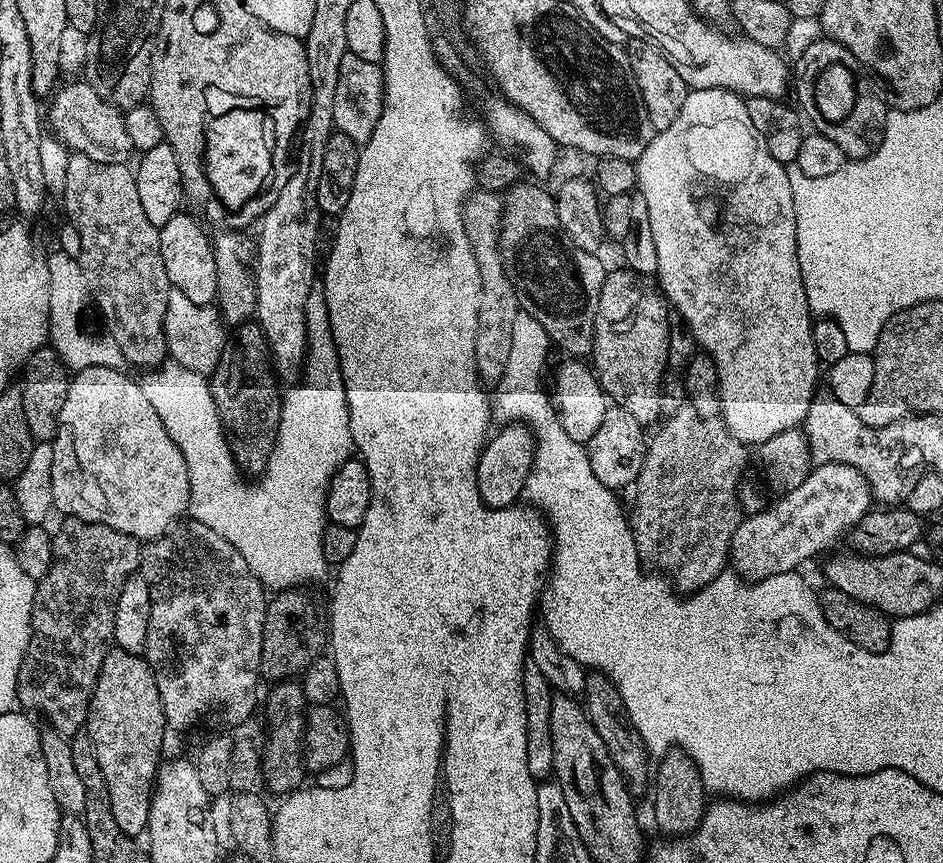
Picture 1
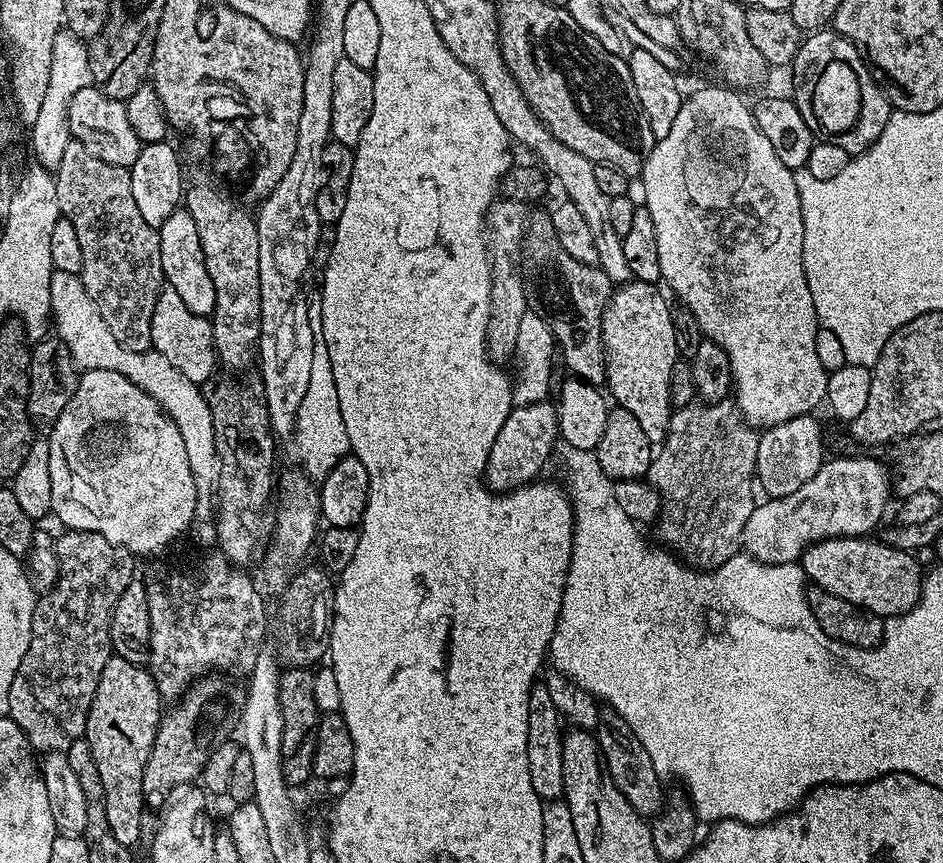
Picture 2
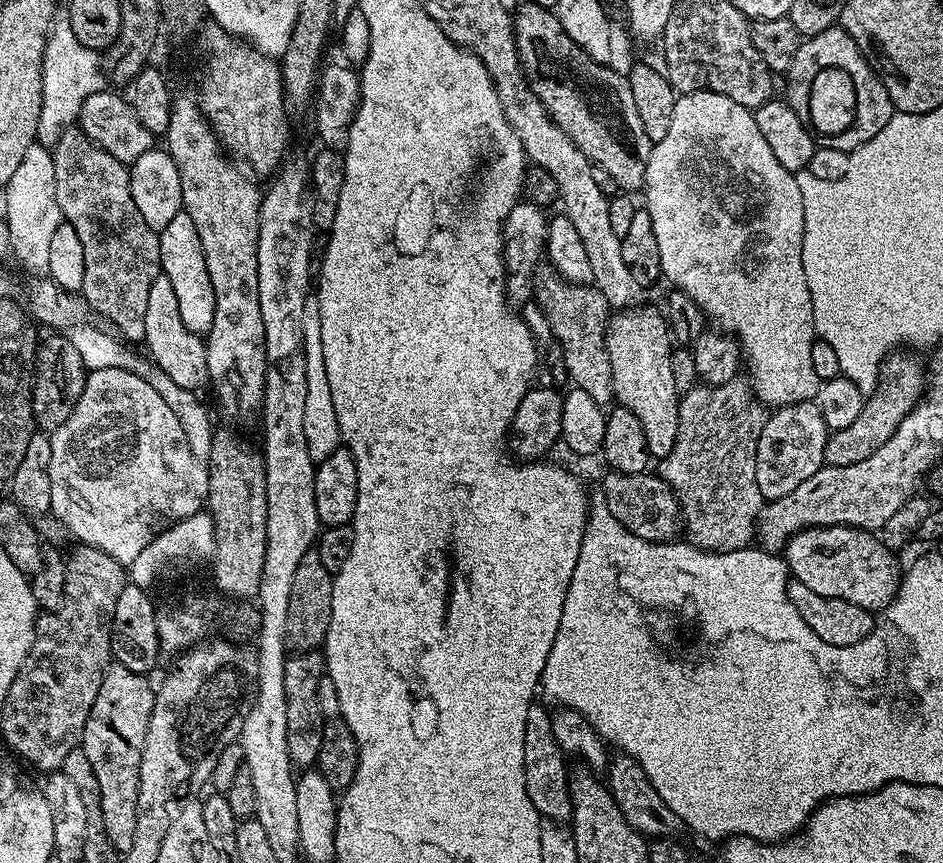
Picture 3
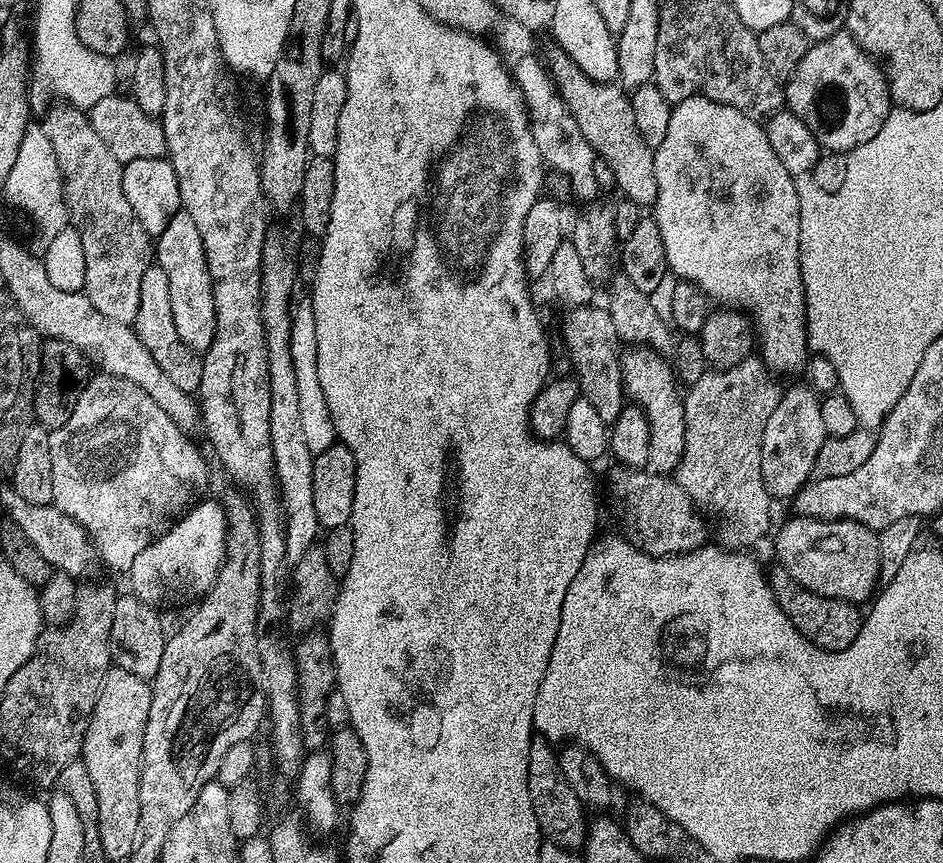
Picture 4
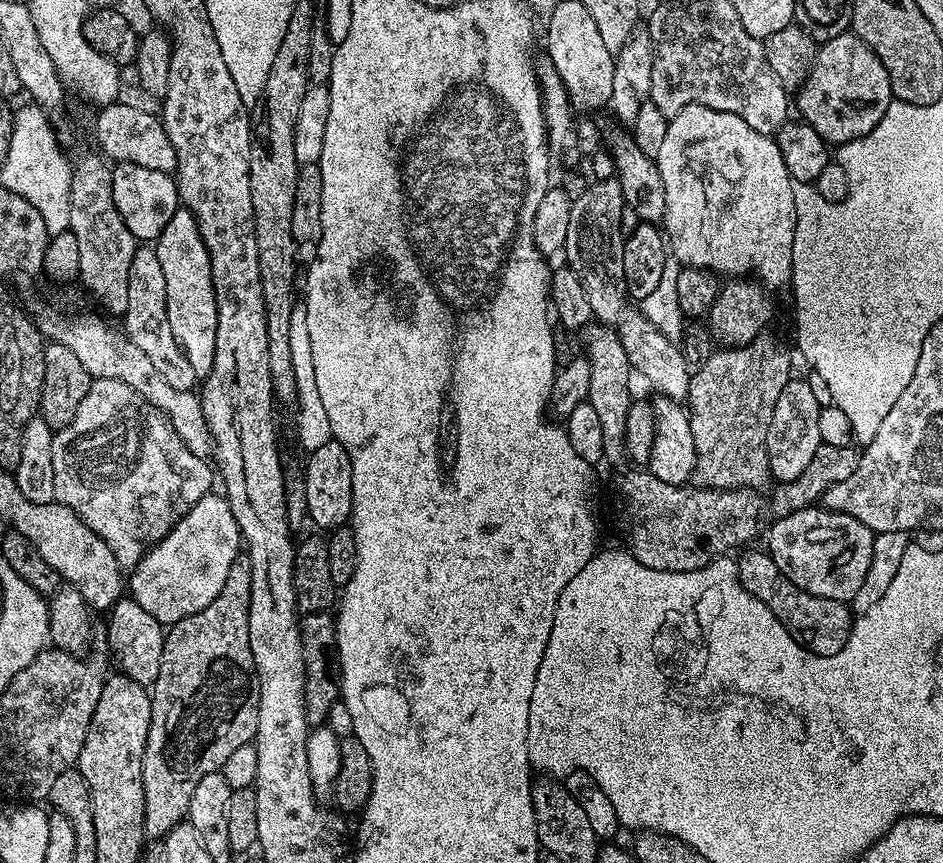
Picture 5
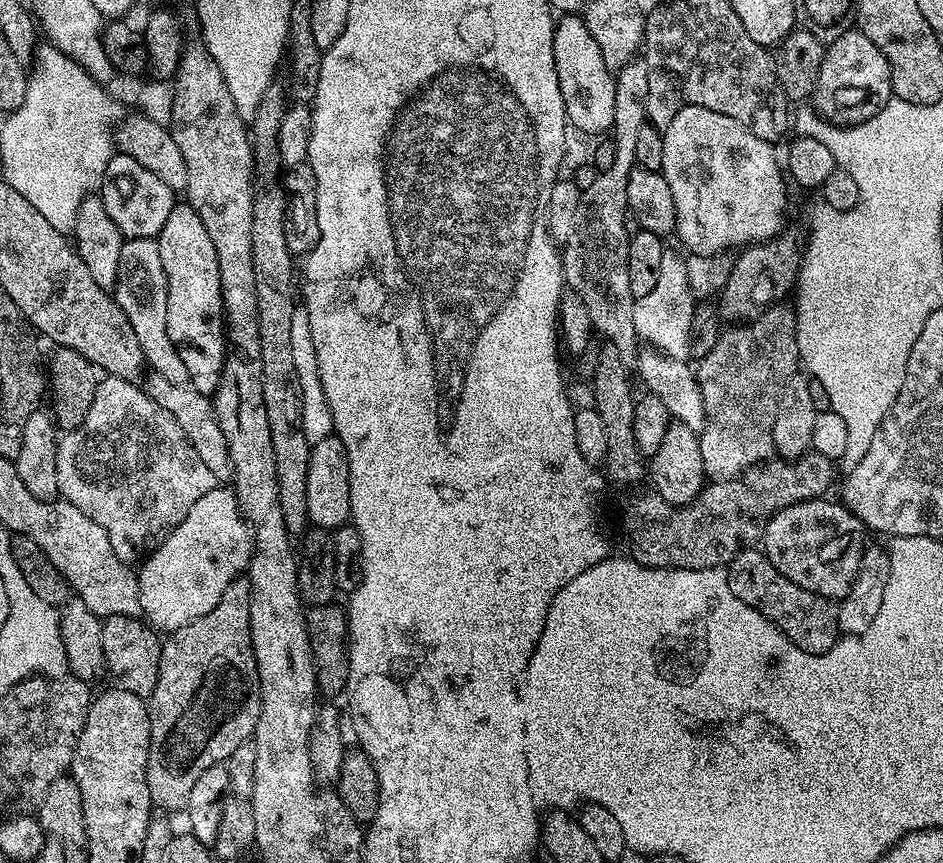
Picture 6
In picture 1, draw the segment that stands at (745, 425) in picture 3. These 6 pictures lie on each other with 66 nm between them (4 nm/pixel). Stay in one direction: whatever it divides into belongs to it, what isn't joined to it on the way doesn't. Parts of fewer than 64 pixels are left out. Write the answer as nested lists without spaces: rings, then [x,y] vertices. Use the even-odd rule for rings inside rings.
[[[690,406],[667,417],[656,430],[647,441],[642,470],[634,485],[636,501],[632,504],[632,512],[630,508],[632,537],[645,565],[660,574],[676,572],[675,583],[680,583],[679,587],[691,594],[706,587],[729,563],[734,530],[742,519],[738,485],[748,464],[749,449],[726,430],[719,416],[702,418]]]

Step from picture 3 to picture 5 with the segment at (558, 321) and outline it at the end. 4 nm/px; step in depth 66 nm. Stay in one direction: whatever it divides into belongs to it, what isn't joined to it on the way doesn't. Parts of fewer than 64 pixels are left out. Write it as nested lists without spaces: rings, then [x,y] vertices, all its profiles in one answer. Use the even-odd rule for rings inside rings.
[[[589,322],[582,330],[582,336],[584,336],[582,352],[590,362],[590,390],[586,403],[594,406],[594,411],[598,413],[598,423],[602,425],[604,460],[612,464],[625,463],[626,414],[630,414],[630,406],[634,399],[632,364],[626,358],[626,350],[622,350],[620,333],[615,327]]]

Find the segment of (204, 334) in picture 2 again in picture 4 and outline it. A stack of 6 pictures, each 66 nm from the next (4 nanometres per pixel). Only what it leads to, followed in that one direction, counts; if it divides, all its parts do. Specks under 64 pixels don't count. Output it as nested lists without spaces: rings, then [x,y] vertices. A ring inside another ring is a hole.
[[[155,262],[146,270],[146,274],[142,274],[142,290],[138,293],[138,314],[134,327],[142,346],[150,350],[150,358],[154,358],[158,366],[162,366],[162,374],[166,374],[166,378],[170,378],[170,382],[174,382],[178,390],[186,390],[193,394],[199,393],[203,359],[192,349],[187,348],[178,338],[178,330],[174,330],[174,314],[170,311],[170,282],[166,278],[166,270],[162,270]]]

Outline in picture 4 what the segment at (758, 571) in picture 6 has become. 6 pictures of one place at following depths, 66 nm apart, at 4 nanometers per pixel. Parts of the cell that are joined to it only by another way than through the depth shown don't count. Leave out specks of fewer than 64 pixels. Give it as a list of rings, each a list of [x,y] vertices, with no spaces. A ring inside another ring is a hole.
[[[776,566],[770,572],[772,592],[776,596],[778,606],[790,618],[790,622],[807,639],[825,652],[840,652],[849,648],[854,638],[860,636],[862,612],[855,604],[848,600],[835,600],[814,594],[806,590],[801,584],[796,584],[787,576],[784,569]]]

